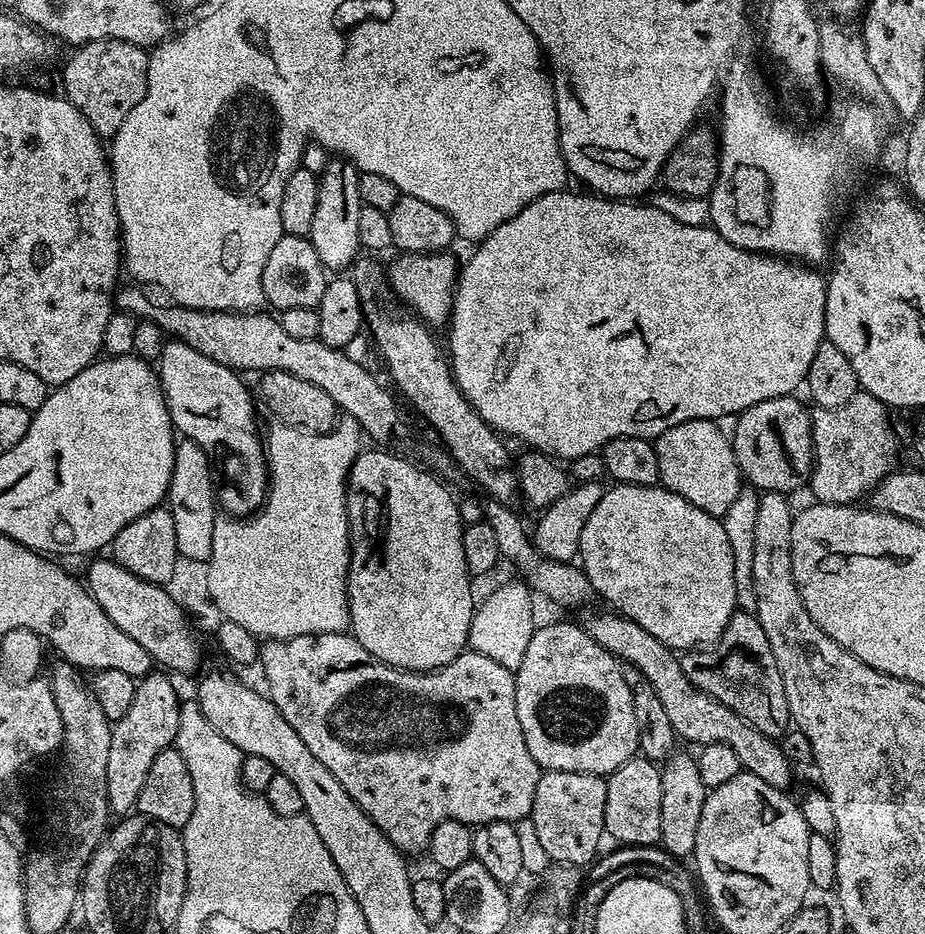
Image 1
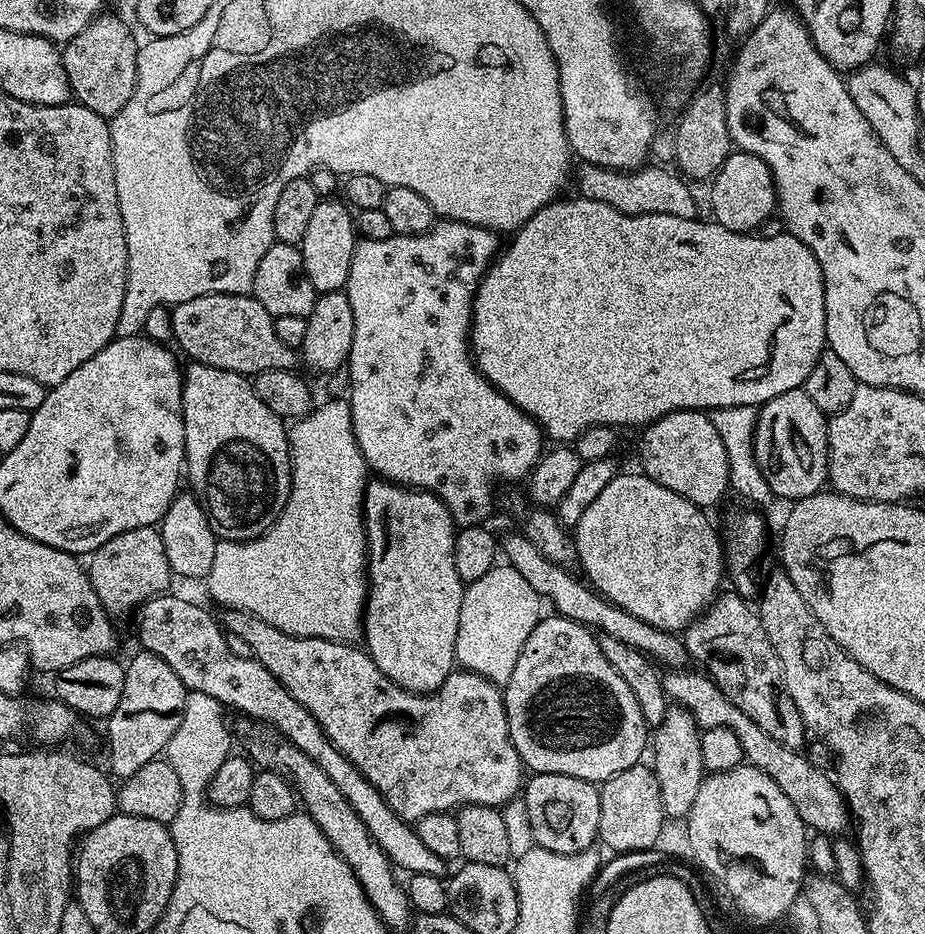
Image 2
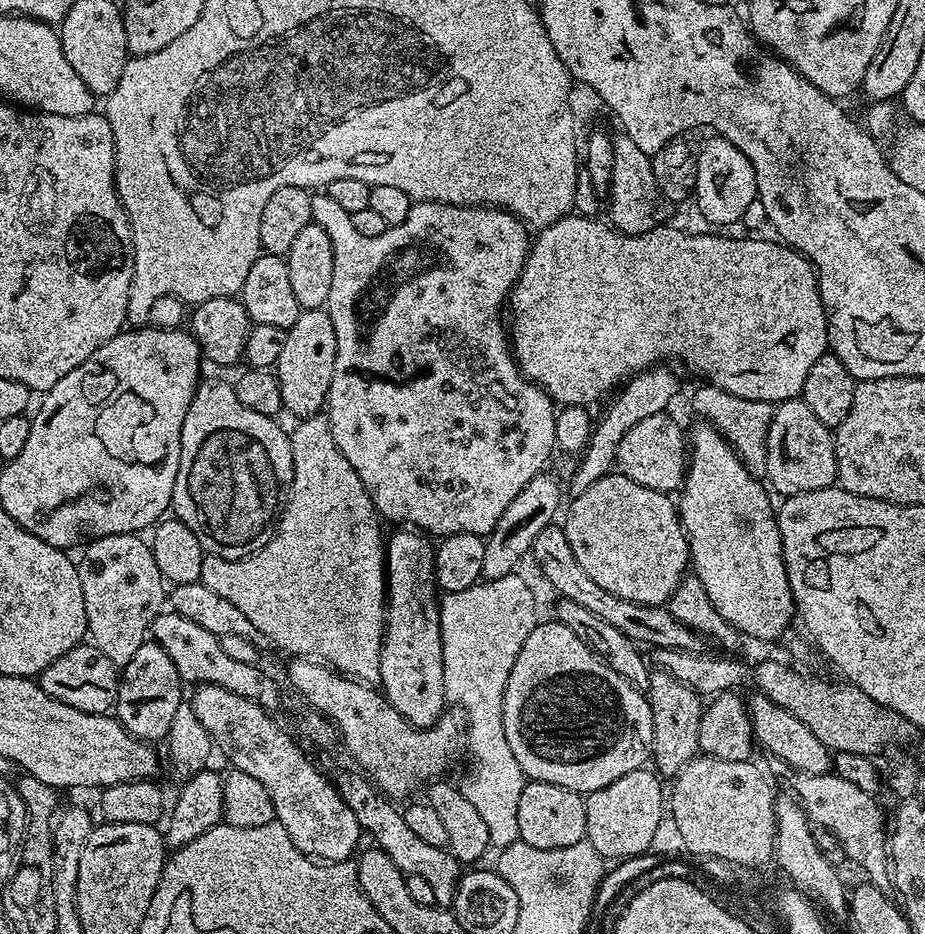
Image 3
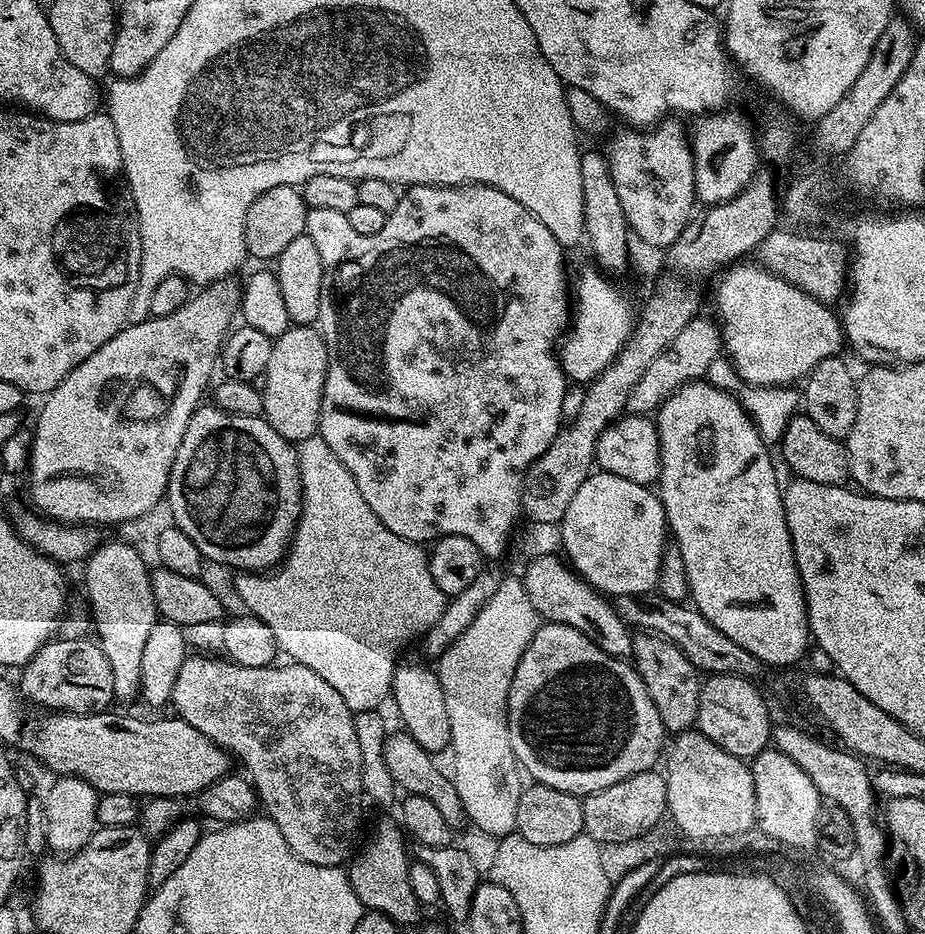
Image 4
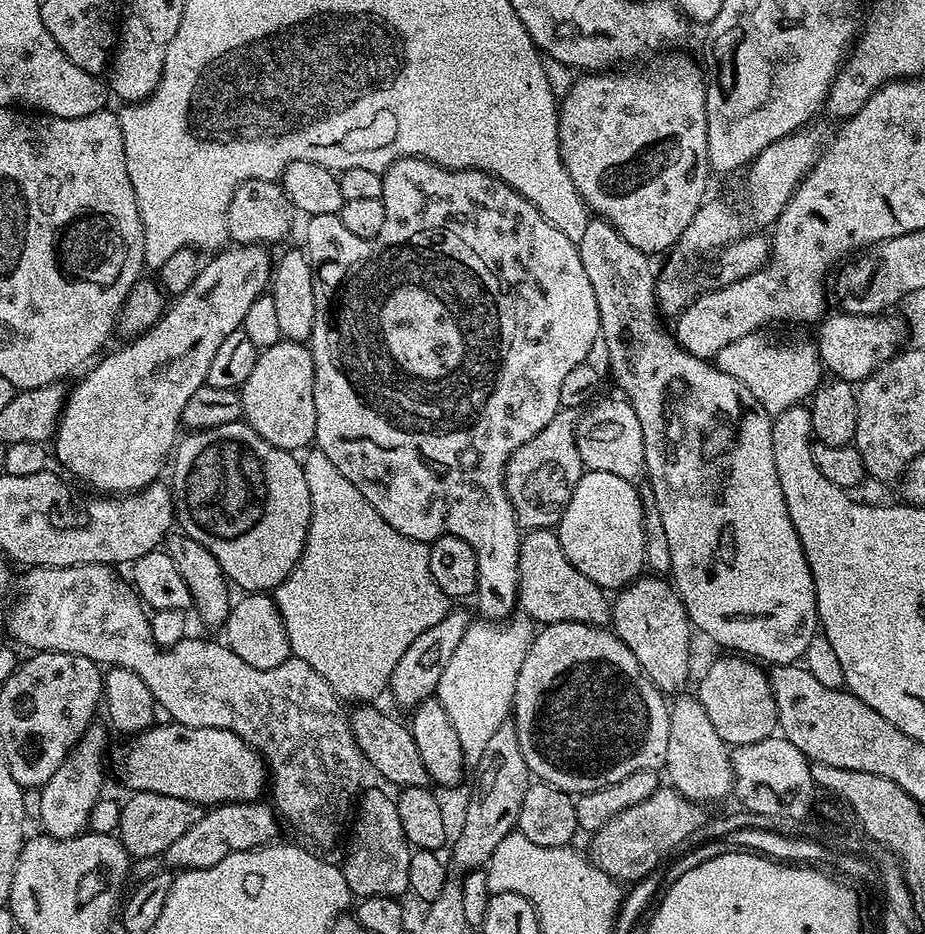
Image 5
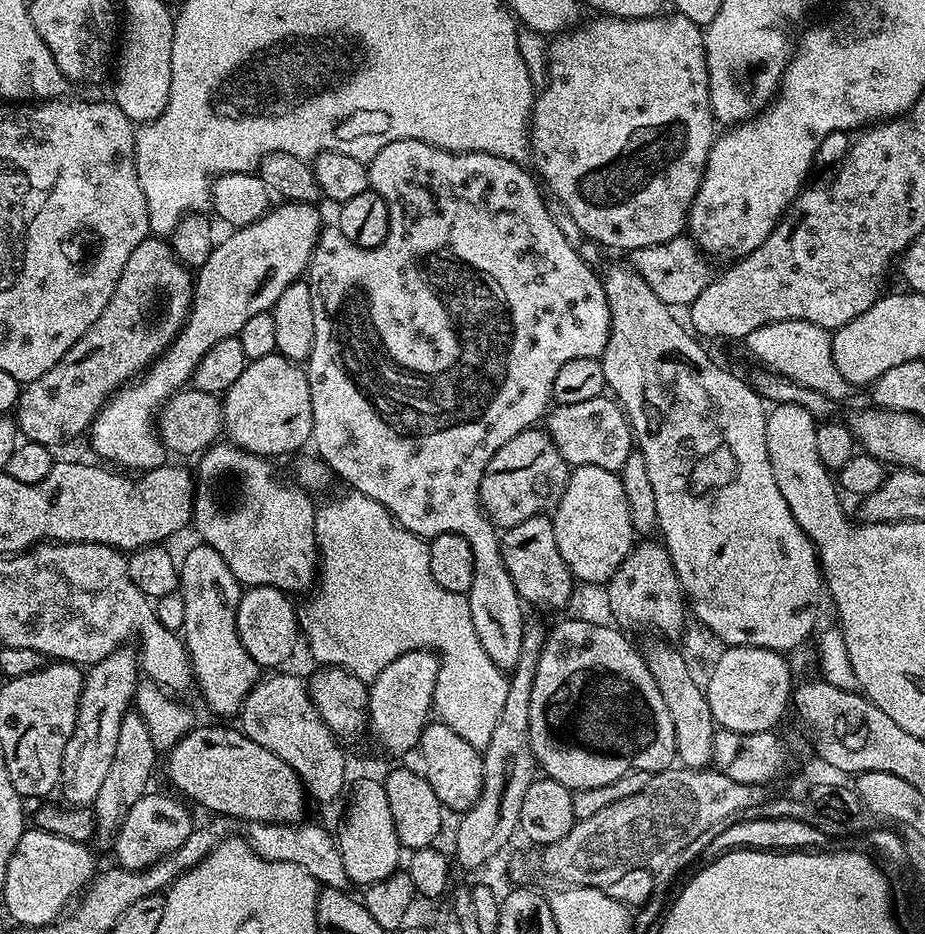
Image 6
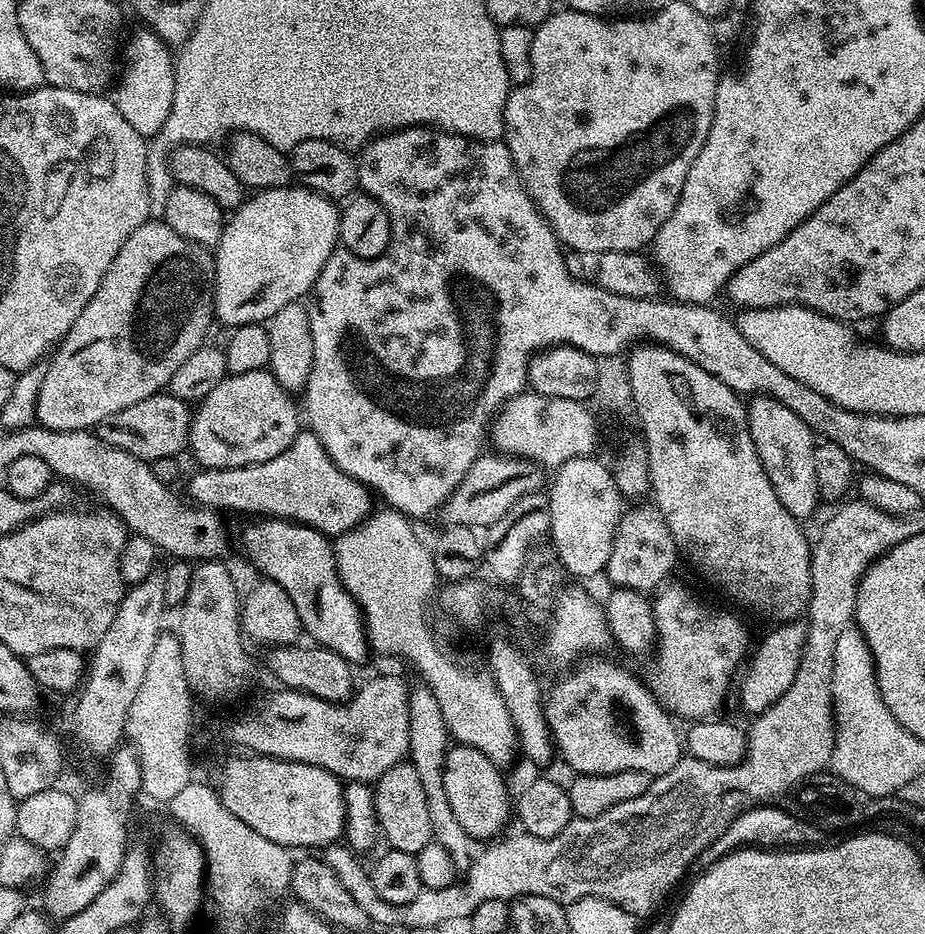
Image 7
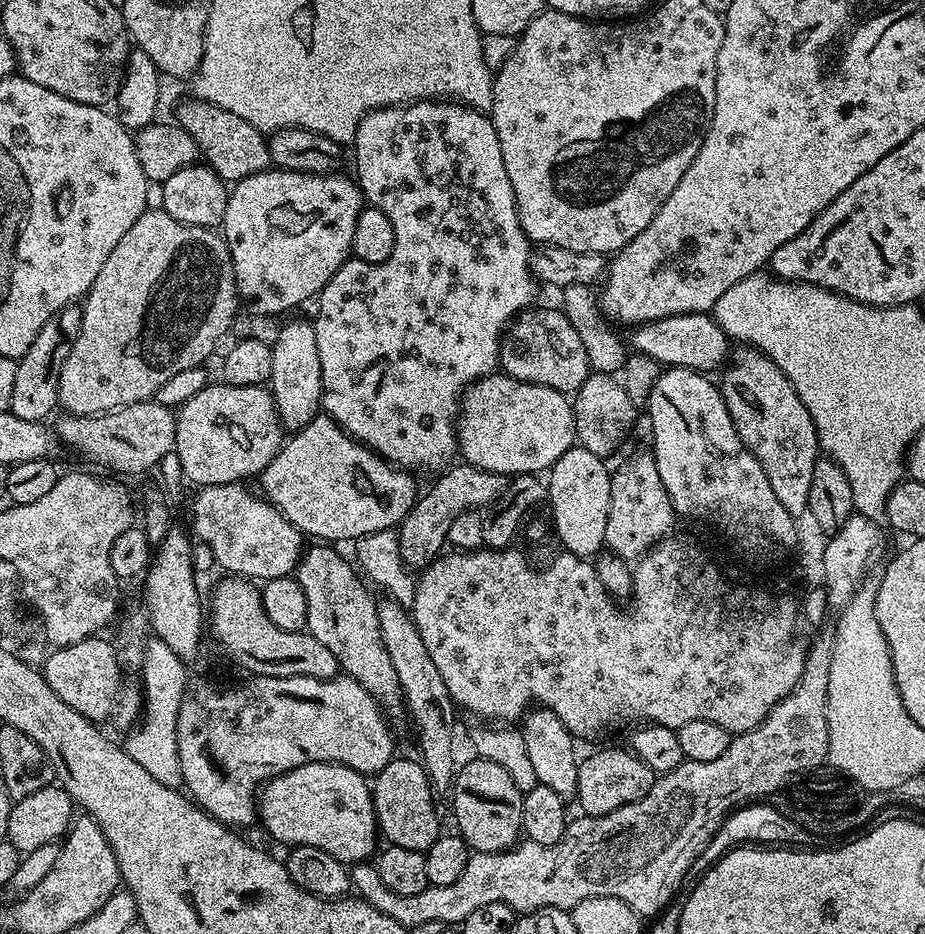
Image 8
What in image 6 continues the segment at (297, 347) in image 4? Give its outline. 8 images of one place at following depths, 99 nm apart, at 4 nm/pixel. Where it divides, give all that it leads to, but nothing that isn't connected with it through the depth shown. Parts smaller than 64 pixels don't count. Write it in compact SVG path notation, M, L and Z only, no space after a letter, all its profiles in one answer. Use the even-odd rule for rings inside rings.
M275 351L266 358L258 358L244 365L238 382L223 393L224 432L227 439L237 448L244 448L259 456L277 458L287 452L296 452L312 438L312 407L310 406L310 386L308 373L299 363L288 360Z

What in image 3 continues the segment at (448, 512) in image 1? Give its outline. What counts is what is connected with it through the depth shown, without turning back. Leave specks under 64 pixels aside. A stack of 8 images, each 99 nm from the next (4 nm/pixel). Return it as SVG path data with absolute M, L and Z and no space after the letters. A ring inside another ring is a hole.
M396 530L386 540L386 615L379 687L394 710L415 728L430 728L445 715L436 553L433 541L419 530Z

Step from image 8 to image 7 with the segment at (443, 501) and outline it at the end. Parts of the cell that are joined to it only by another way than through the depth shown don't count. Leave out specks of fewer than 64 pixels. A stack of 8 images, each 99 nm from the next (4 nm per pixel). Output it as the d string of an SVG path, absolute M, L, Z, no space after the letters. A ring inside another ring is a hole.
M482 454L470 466L466 478L462 478L460 485L450 494L450 498L440 509L439 519L444 519L445 525L465 524L467 528L477 530L491 529L498 523L522 498L531 492L541 491L546 484L545 469L541 465L521 456L505 456L503 454Z

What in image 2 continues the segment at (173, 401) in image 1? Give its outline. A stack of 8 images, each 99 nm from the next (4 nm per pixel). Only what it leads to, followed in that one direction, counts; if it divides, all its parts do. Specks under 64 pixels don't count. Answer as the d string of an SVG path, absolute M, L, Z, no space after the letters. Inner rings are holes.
M193 362L182 375L187 487L204 505L220 540L258 538L279 518L292 493L289 429L282 417L258 398L247 375Z

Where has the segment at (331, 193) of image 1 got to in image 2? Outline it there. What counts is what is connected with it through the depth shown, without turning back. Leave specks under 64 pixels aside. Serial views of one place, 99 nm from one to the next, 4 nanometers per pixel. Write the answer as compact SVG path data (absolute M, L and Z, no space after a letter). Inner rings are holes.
M321 199L318 206L314 206L314 215L310 217L310 226L298 245L304 269L314 282L317 293L338 292L347 285L350 278L350 262L354 258L354 250L358 243L354 212L343 199Z

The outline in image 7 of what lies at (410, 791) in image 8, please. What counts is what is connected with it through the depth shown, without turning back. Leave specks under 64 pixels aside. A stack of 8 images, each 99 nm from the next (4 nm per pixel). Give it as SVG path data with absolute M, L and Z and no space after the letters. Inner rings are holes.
M401 762L390 766L386 774L374 781L374 806L376 820L380 823L380 831L388 848L397 848L413 854L420 852L422 846L433 843L430 813L426 806L426 793L422 790L422 781L418 778L418 770L410 762Z

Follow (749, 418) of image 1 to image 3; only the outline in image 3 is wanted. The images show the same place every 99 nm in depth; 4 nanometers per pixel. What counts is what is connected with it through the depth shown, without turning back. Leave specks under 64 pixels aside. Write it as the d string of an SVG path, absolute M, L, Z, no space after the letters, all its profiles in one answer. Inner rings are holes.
M804 399L781 400L775 405L766 438L766 470L771 491L780 492L781 497L831 488L837 483L833 429L818 422L814 410L806 406Z

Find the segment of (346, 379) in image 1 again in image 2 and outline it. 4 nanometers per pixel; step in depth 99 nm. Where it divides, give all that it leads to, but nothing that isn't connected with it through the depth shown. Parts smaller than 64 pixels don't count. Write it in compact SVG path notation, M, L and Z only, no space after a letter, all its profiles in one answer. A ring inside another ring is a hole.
M211 292L199 295L187 302L173 305L171 322L173 341L193 363L230 370L240 375L255 376L266 370L292 370L298 364L297 349L286 346L278 334L274 334L274 318L255 296Z

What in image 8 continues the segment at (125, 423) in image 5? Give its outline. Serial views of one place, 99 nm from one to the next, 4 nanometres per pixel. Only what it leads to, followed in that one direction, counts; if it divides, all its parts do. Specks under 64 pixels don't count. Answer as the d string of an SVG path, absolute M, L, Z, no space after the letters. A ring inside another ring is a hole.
M273 167L266 172L250 174L250 178L242 178L231 185L228 201L226 202L226 214L222 225L222 235L228 243L230 258L236 275L236 294L240 297L243 307L249 308L256 316L276 316L279 312L288 312L299 304L304 304L308 299L319 297L320 291L334 278L334 274L352 256L352 243L354 242L354 228L358 226L360 209L362 207L362 193L355 179L344 177L344 174L306 174L305 172L288 172L284 168Z

